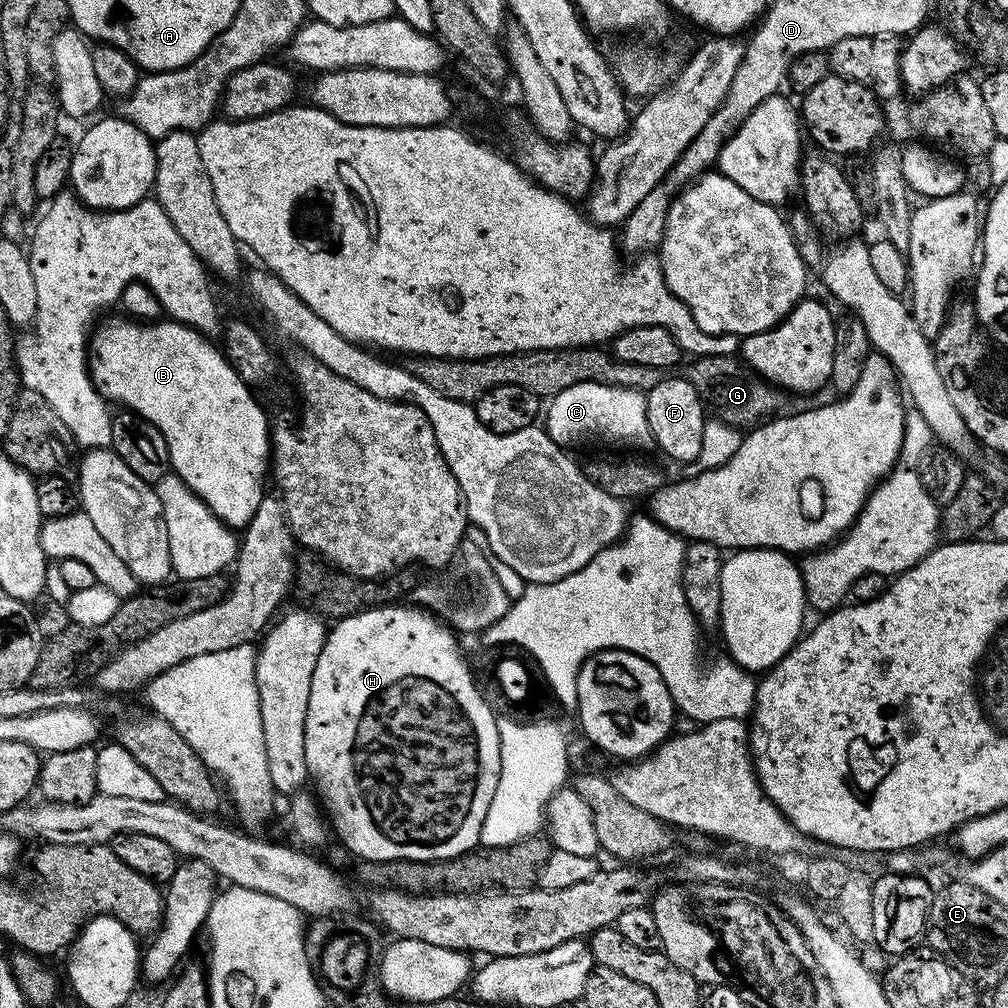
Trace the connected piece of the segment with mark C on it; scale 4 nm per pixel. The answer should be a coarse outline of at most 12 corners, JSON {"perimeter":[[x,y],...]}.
{"perimeter":[[578,383],[551,397],[563,448],[592,436],[652,448],[640,389]]}

